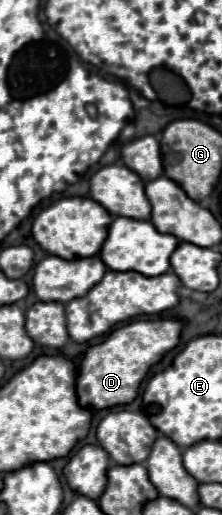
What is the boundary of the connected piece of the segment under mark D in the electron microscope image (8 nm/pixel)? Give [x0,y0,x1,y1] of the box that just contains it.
[76,320,180,410]

